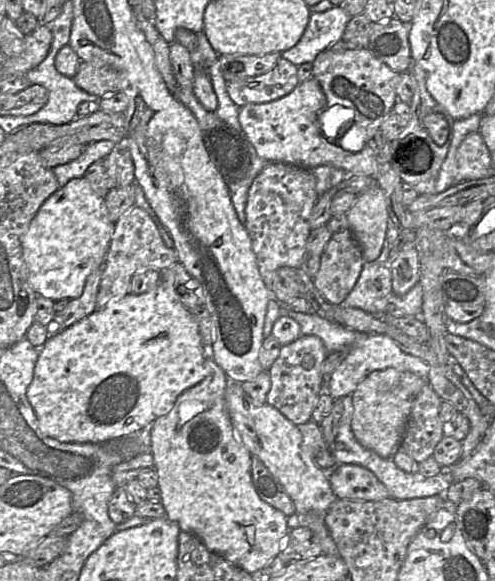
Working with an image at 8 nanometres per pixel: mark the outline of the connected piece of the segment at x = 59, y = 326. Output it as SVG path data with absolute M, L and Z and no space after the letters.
M104 266L93 271L86 280L82 295L69 300L64 311L55 314L53 320L46 326L48 339L61 333L68 327L88 317L96 311L96 300L103 274Z

